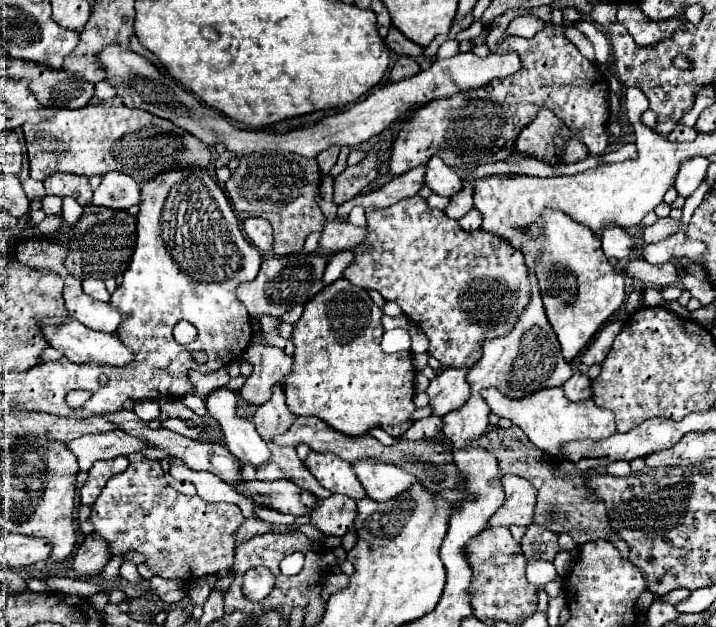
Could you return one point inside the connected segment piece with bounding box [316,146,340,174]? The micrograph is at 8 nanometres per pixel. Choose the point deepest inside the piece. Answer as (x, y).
(327, 159)

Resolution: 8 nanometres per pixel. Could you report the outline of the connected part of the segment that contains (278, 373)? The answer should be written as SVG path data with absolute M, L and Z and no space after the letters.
M248 344L242 354L244 362L254 366L252 376L244 382L244 400L250 406L262 406L272 396L272 386L276 382L284 382L284 378L292 372L292 356L286 356L280 348Z

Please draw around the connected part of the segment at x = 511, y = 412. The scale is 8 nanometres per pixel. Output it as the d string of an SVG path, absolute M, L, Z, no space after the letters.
M486 388L482 390L482 398L486 400L486 404L490 406L490 410L502 418L512 420L514 426L522 428L524 434L528 434L530 442L534 442L540 450L544 450L546 454L558 456L560 454L560 444L564 442L574 442L574 440L602 440L608 438L612 434L616 434L616 426L614 426L614 414L606 408L598 408L592 400L586 402L570 402L564 396L562 388L550 388L548 390L540 390L538 396L534 398L534 394L528 394L526 398L520 400L512 400L508 396L504 396L502 392L498 392L496 388Z

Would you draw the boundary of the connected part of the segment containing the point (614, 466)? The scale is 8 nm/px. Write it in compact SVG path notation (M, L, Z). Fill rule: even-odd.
M620 460L620 462L610 462L610 464L608 464L608 474L620 476L620 478L628 476L628 474L630 474L630 462L624 462L624 460Z

